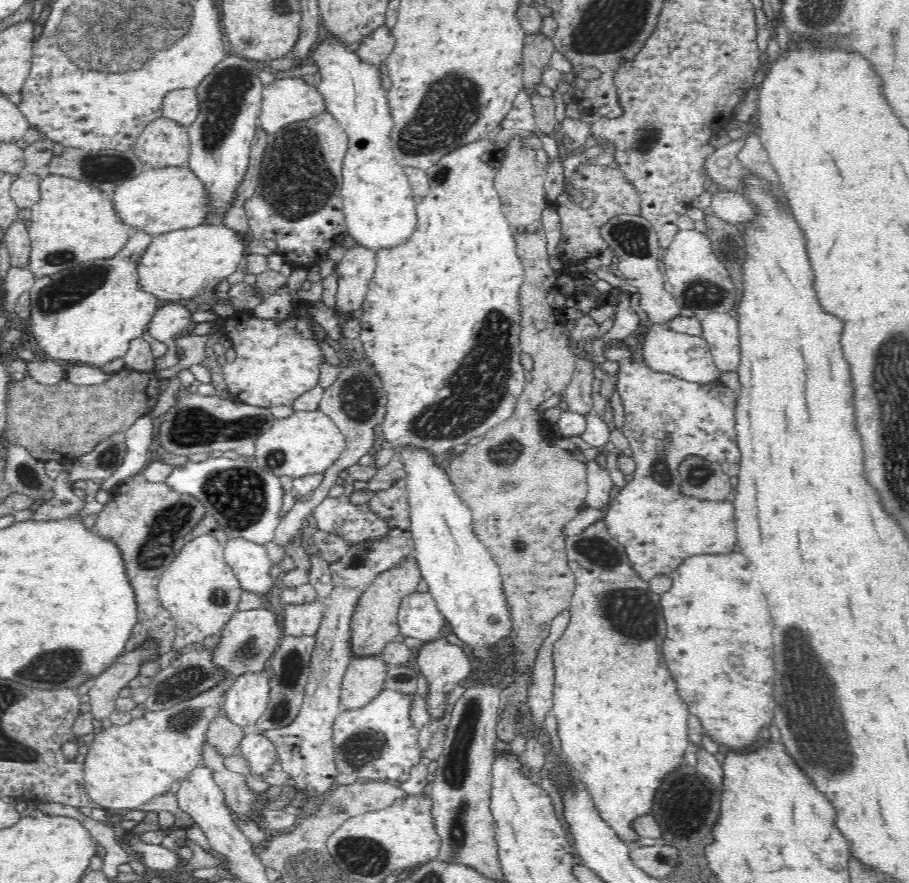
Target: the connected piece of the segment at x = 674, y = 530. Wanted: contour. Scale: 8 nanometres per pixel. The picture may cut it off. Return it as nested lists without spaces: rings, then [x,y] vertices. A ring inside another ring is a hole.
[[[624,339],[614,340],[612,344],[607,343],[604,348],[602,348],[602,356],[610,362],[616,362],[616,366],[618,366],[618,370],[615,372],[616,380],[613,378],[612,380],[614,382],[614,388],[616,388],[616,394],[618,394],[618,398],[620,398],[620,404],[622,404],[622,414],[624,414],[622,432],[630,441],[631,449],[629,450],[629,456],[634,459],[636,463],[636,468],[634,468],[634,473],[632,474],[632,480],[630,480],[630,482],[626,481],[624,486],[615,489],[612,494],[613,501],[606,508],[605,525],[607,526],[610,537],[618,540],[623,546],[623,549],[628,555],[630,564],[646,582],[650,582],[654,576],[660,574],[670,576],[671,572],[677,566],[680,566],[680,563],[685,558],[696,556],[697,554],[722,554],[737,550],[736,529],[734,529],[733,525],[733,504],[729,499],[724,501],[696,500],[685,498],[679,493],[679,467],[680,464],[689,457],[702,458],[706,461],[717,463],[720,466],[723,463],[737,463],[740,460],[740,453],[735,443],[736,431],[734,431],[734,399],[736,399],[736,392],[730,390],[730,388],[727,388],[718,381],[707,383],[690,382],[688,379],[666,373],[666,371],[656,371],[648,366],[648,363],[646,363],[644,359],[640,360],[640,358],[636,358],[636,356],[634,356],[634,350],[624,342]]]

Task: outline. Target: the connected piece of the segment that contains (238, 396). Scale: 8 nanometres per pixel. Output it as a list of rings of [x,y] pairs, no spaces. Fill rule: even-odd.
[[[239,310],[227,317],[223,323],[226,336],[231,342],[230,348],[234,348],[234,352],[236,352],[234,362],[227,362],[223,366],[227,392],[234,400],[268,409],[275,406],[292,407],[296,399],[318,384],[320,364],[324,360],[318,340],[328,340],[328,337],[326,331],[314,319],[308,319],[308,315],[293,312],[280,324],[274,324],[271,320],[256,320],[246,310]]]

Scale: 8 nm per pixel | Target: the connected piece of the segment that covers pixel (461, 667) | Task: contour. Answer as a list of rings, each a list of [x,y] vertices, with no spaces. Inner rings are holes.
[[[434,639],[425,642],[415,650],[414,657],[416,658],[416,664],[418,664],[418,670],[422,672],[424,678],[426,678],[426,684],[428,684],[426,694],[424,694],[428,716],[432,720],[442,720],[447,710],[446,694],[465,680],[471,672],[469,656],[462,648],[446,639]]]

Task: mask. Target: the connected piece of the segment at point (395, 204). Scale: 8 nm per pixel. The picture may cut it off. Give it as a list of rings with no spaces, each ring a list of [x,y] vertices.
[[[323,37],[311,55],[321,74],[317,89],[324,95],[327,111],[347,134],[347,149],[341,168],[341,186],[338,188],[341,193],[346,235],[354,238],[357,245],[374,252],[393,250],[414,234],[417,214],[411,184],[405,175],[404,166],[395,159],[389,141],[393,120],[385,102],[383,86],[380,86],[380,68],[360,63],[354,51],[349,50],[346,44],[337,44],[335,40]]]

